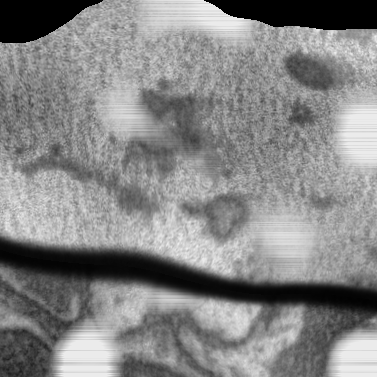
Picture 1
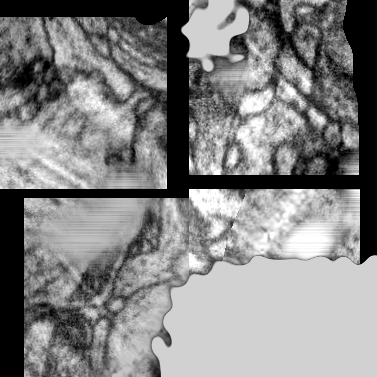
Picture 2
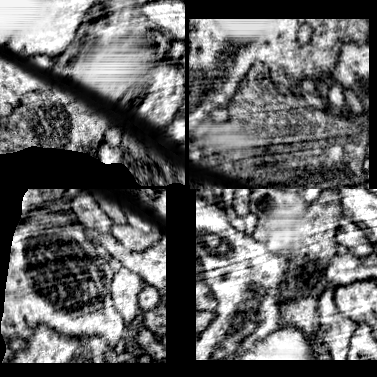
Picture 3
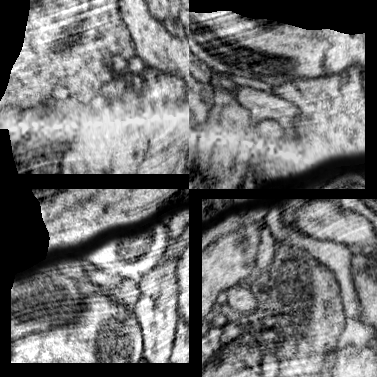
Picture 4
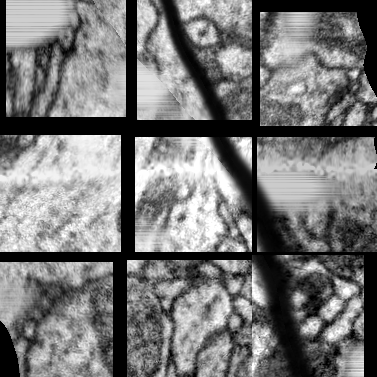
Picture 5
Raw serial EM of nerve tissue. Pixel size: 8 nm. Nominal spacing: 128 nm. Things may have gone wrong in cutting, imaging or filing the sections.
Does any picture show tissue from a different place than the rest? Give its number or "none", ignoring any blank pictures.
1

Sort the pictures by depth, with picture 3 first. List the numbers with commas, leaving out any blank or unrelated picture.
3, 4, 2, 5

